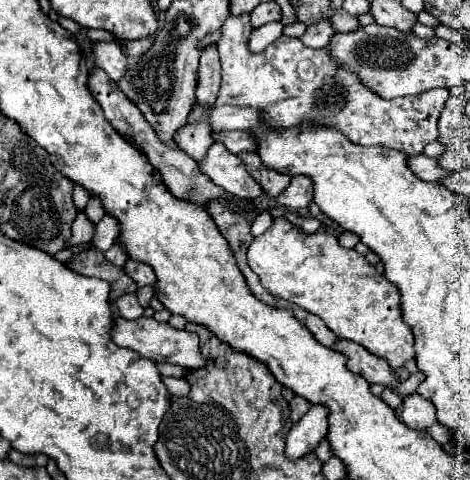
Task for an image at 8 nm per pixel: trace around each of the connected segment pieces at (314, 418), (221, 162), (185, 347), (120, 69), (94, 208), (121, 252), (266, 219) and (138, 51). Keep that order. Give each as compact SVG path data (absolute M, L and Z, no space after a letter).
M313 404L309 412L291 428L287 436L287 458L299 458L317 448L317 444L325 438L329 422L329 408L325 404Z
M215 142L209 148L209 152L207 152L205 160L199 164L199 168L217 186L221 186L225 192L229 192L231 196L235 196L239 200L251 202L265 194L263 188L245 170L243 160L239 156L227 152L227 148L223 148L221 142Z
M145 316L135 318L135 320L115 318L115 330L111 336L113 336L117 346L135 350L141 356L151 358L155 362L171 362L171 364L179 364L179 366L189 368L189 370L205 366L205 360L203 360L201 350L199 350L199 336L195 332L177 330L177 328L169 326L167 322L157 322L155 318L145 318Z
M97 42L93 46L95 52L95 62L99 68L103 68L111 80L121 80L127 72L127 56L123 48L115 42Z
M89 196L89 202L87 202L87 206L85 206L85 214L87 214L87 218L91 220L91 222L99 222L101 218L103 218L103 214L105 214L105 208L103 208L103 202L101 202L101 198L99 196Z
M115 244L113 248L109 248L109 250L105 252L105 256L107 256L107 260L111 260L115 266L123 266L125 260L129 258L127 252L125 252L125 248L121 248L119 244Z
M263 212L263 214L259 214L255 220L253 220L253 228L251 228L251 232L253 232L253 236L261 236L263 232L267 232L267 228L273 224L273 218L271 218L271 214L267 212Z
M143 38L143 40L127 40L125 42L125 52L129 56L141 56L151 48L151 40Z

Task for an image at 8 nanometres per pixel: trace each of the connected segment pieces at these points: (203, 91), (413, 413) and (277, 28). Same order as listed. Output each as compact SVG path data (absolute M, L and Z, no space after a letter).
M215 44L207 46L199 60L199 84L197 84L197 100L203 108L211 110L217 92L219 92L219 80L221 80L221 64Z
M415 392L403 400L401 420L413 430L425 430L437 422L435 420L435 406L427 398L423 398L421 394Z
M271 22L271 24L265 24L265 26L253 28L251 38L249 38L249 50L253 54L259 54L259 52L263 52L263 48L273 44L281 34L283 34L281 22Z

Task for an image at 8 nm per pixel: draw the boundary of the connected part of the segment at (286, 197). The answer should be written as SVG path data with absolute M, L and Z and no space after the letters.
M293 176L285 192L277 196L277 202L287 208L307 208L313 200L313 182L307 176Z

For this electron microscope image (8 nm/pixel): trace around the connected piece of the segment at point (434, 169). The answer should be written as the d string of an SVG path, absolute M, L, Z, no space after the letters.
M423 154L419 156L409 156L407 158L407 166L411 168L411 172L415 176L419 176L419 180L425 180L425 182L435 182L443 176L449 176L447 172L443 172L437 164L435 164L435 158L427 158Z

